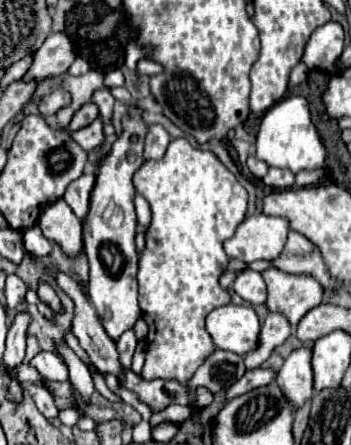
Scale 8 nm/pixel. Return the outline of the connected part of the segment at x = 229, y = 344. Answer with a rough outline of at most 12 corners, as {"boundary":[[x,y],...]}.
{"boundary":[[230,302],[206,316],[216,348],[246,354],[260,322],[250,306]]}

